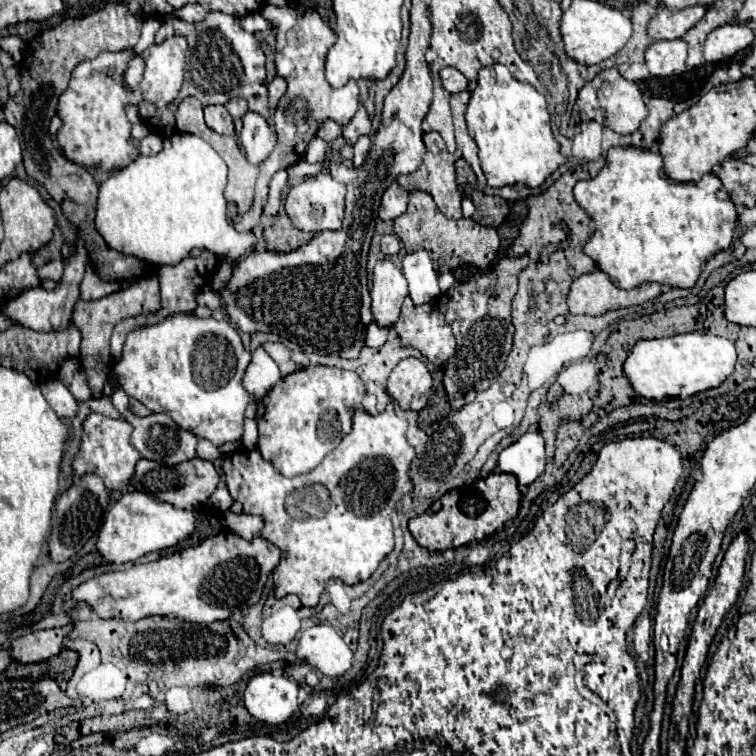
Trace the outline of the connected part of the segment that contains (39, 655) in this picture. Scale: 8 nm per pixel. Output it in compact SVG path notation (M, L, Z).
M70 626L50 628L26 634L12 642L12 658L22 664L34 664L56 656L62 650L62 640L70 632Z

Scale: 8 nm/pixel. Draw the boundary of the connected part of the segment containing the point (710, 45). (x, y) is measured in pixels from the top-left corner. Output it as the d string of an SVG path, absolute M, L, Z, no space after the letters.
M724 24L714 28L704 42L704 58L720 62L746 50L754 40L754 30L746 24Z

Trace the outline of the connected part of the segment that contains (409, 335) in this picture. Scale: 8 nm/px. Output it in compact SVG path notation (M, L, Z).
M406 298L394 330L402 346L416 348L436 366L444 366L454 354L456 342L452 330L434 304L414 306L412 300Z

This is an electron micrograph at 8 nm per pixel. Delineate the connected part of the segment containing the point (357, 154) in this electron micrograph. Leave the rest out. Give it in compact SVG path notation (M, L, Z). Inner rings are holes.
M360 136L360 138L356 140L356 144L354 144L354 158L352 158L354 168L360 168L360 166L362 166L368 150L370 150L370 138L368 138L368 136Z

